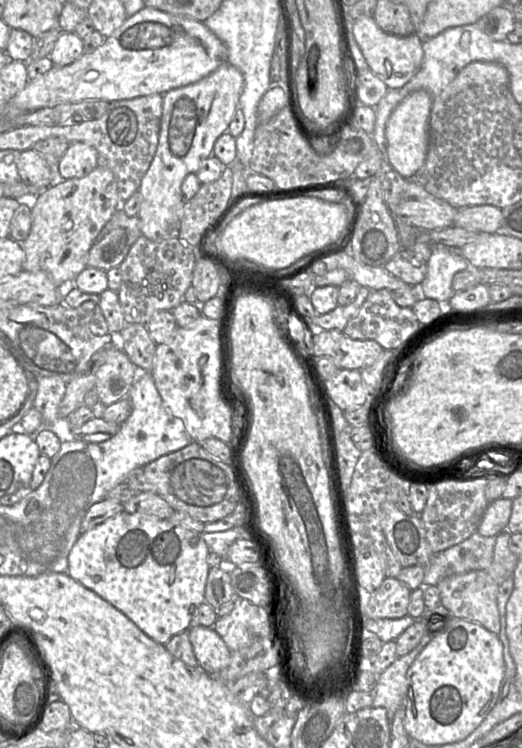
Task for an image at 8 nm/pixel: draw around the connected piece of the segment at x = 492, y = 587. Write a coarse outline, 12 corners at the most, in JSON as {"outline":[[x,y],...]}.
{"outline":[[486,570],[438,583],[456,618],[500,632],[499,585]]}

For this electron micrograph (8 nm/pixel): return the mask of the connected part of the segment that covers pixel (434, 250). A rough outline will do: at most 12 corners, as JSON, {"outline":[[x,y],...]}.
{"outline":[[443,244],[431,245],[423,297],[448,302],[453,276],[469,267]]}

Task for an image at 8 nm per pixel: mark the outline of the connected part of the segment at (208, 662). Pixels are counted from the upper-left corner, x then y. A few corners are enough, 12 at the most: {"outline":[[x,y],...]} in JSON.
{"outline":[[190,627],[200,669],[216,676],[231,652],[213,627]]}

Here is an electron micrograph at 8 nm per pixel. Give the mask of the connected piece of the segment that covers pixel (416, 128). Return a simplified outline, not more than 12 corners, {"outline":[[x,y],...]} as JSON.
{"outline":[[412,92],[386,123],[388,164],[413,179],[426,159],[433,98]]}

